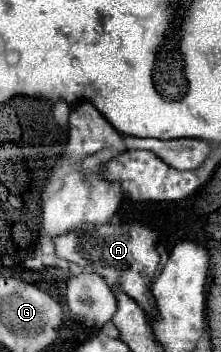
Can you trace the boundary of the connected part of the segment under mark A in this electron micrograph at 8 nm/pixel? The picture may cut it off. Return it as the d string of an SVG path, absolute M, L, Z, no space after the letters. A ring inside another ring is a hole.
M126 223L126 225L102 225L102 227L90 227L72 231L68 235L62 235L56 239L56 253L58 257L82 265L86 271L98 273L102 279L108 281L108 285L122 285L120 289L130 295L148 317L154 317L154 297L150 293L150 285L160 261L158 251L154 249L158 235L142 223Z

